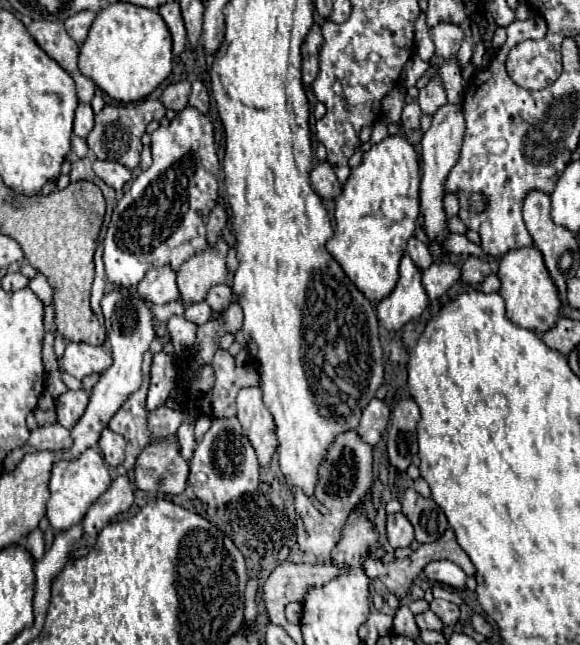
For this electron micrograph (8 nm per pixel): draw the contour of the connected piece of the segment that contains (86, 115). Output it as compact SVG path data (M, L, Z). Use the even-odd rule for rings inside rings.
M79 104L75 110L75 122L73 122L73 134L85 138L93 130L93 110L89 104Z

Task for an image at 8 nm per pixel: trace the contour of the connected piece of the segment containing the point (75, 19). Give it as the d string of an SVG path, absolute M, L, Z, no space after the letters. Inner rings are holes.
M89 10L77 12L77 14L73 14L71 18L65 20L65 30L81 46L87 38L87 32L89 32L93 20L95 20L95 12L89 12Z

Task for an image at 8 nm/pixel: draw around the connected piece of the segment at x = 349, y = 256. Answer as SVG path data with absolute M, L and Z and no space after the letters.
M389 136L389 138L383 138L379 144L373 144L365 154L363 154L363 162L351 170L351 176L349 180L345 182L343 186L343 192L341 196L335 200L335 236L327 242L327 250L329 254L333 254L333 258L339 262L339 266L345 270L347 278L365 294L365 298L369 298L369 302L379 302L381 298L389 296L393 286L397 284L397 278L399 278L399 262L401 262L401 256L405 254L405 246L407 246L407 240L413 236L415 232L415 220L419 216L419 166L417 166L417 156L415 156L415 150L413 146L403 138L403 136Z

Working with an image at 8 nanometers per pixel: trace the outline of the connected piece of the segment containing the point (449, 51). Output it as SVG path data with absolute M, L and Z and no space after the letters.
M441 22L431 30L431 38L435 44L435 56L441 60L449 60L459 52L459 46L465 38L465 32L461 30L461 26Z

